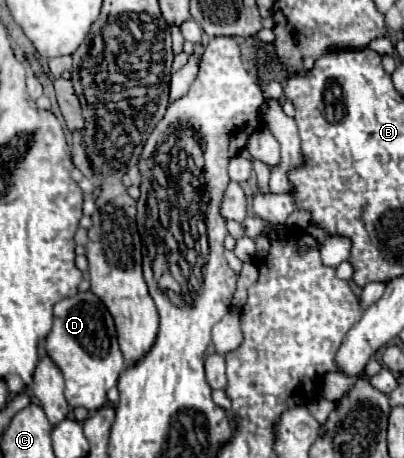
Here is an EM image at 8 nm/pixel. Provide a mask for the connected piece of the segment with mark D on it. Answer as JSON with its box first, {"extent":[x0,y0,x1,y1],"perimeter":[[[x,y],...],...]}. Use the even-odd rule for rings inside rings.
{"extent":[44,291,126,411],"perimeter":[[[92,291],[76,293],[74,297],[66,297],[54,305],[54,323],[44,349],[64,375],[64,395],[72,409],[86,407],[88,411],[96,411],[104,407],[108,389],[118,383],[118,377],[126,367],[116,341],[112,315]]]}

